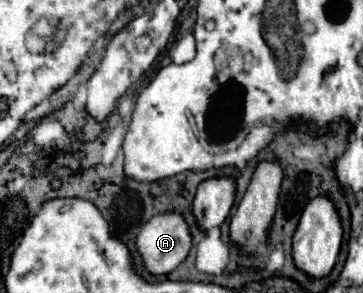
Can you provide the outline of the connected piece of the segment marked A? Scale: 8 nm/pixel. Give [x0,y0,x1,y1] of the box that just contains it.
[136,212,190,274]

